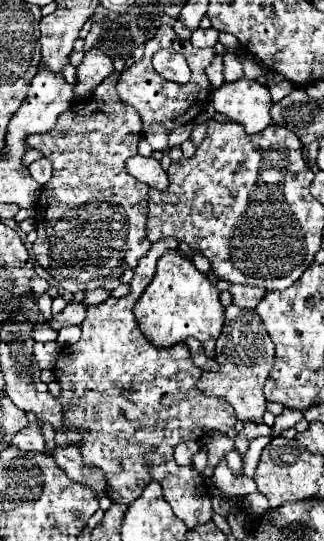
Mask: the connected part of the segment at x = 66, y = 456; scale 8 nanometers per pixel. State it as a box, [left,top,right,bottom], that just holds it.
[54,446,107,493]

